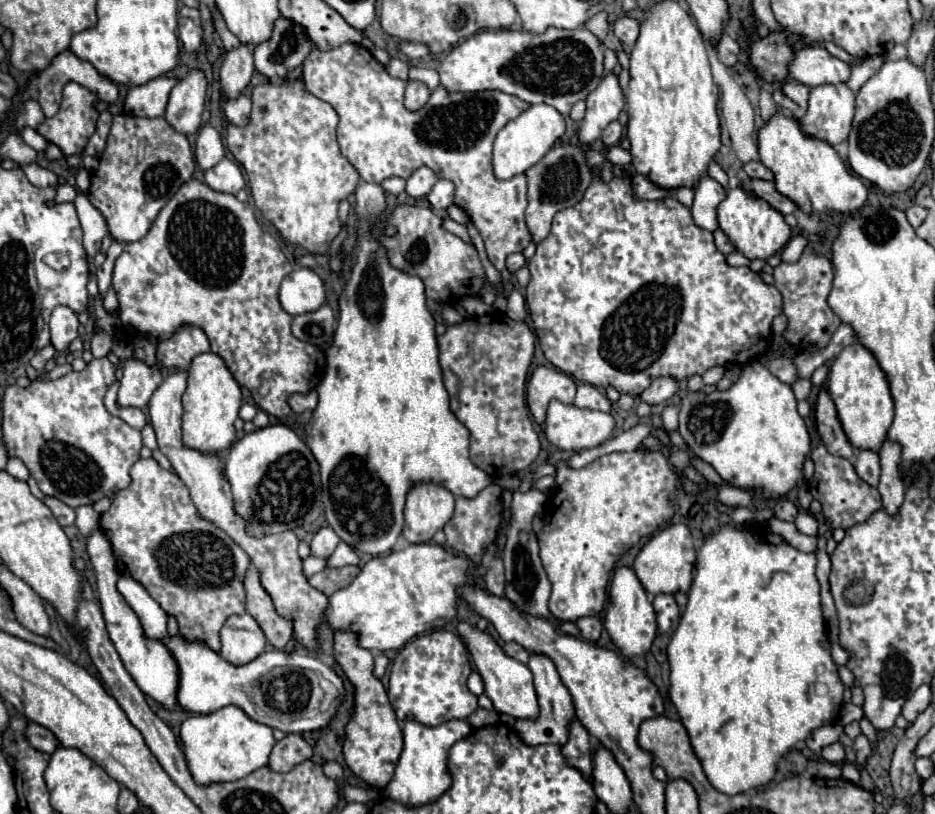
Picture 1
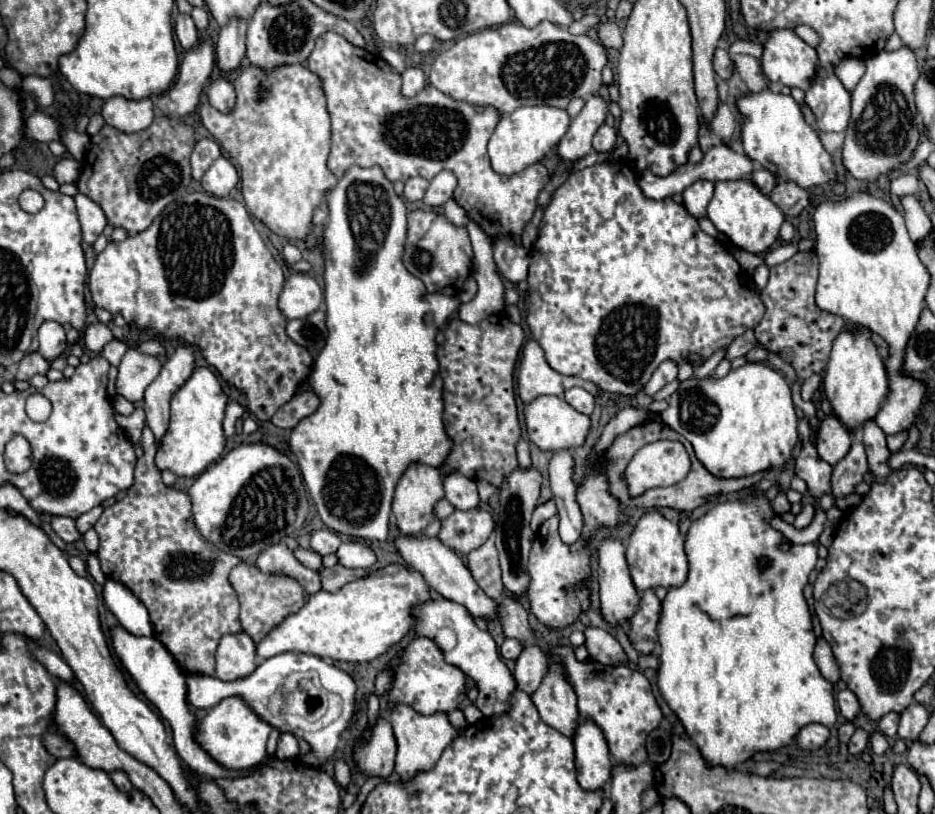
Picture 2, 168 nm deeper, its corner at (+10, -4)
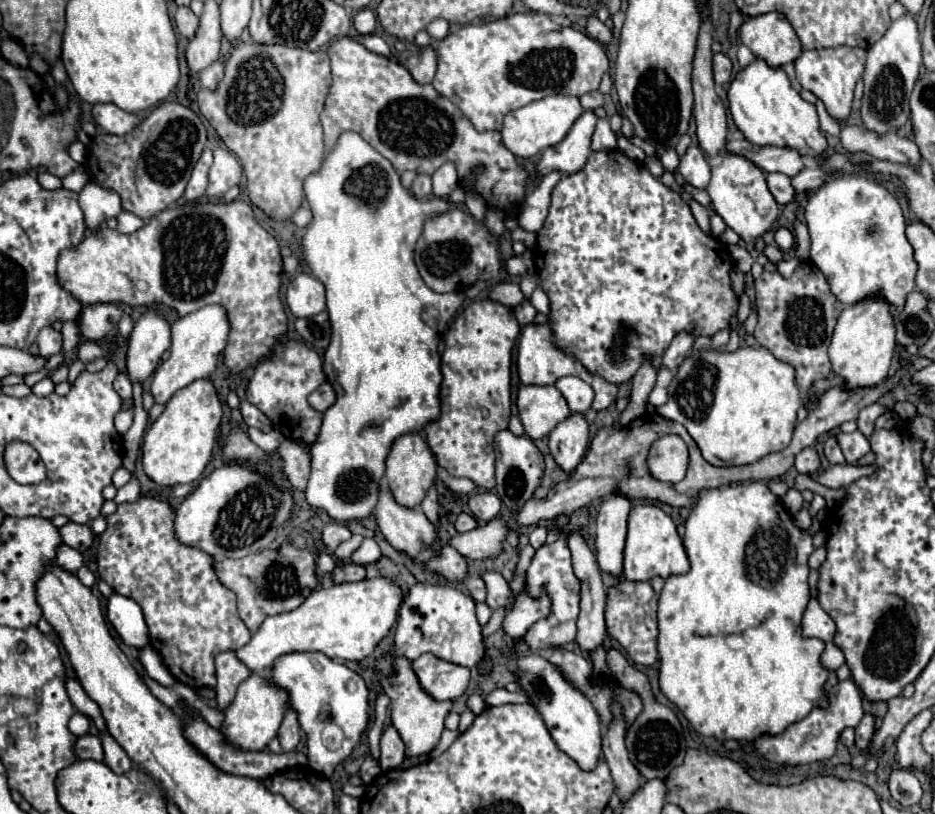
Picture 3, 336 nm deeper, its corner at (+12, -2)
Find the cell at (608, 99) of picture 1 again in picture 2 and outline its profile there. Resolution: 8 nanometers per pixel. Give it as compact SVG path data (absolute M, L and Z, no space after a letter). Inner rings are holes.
M590 95L578 117L570 121L566 135L560 139L558 153L566 161L578 161L592 151L592 137L604 123L608 105L600 95Z

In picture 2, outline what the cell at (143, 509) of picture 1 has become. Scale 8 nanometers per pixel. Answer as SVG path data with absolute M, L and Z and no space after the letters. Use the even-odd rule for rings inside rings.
M144 427L142 431L142 449L144 455L136 461L132 487L122 499L106 507L94 525L100 537L96 555L100 559L104 575L126 585L146 605L150 621L154 625L154 637L172 653L180 669L190 673L214 675L214 653L220 637L226 633L238 633L242 629L238 619L238 597L228 581L232 567L242 563L242 559L230 557L230 553L222 553L216 545L210 545L210 541L206 541L202 533L198 533L198 529L194 529L194 519L190 517L192 501L188 493L168 487L160 479L160 469L154 465L154 435L148 427Z

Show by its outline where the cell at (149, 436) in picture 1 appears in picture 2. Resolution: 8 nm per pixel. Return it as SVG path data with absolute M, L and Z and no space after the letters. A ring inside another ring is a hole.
M138 407L138 409L136 409L132 415L128 415L128 417L124 417L124 415L120 415L120 413L116 413L114 417L116 417L118 425L126 431L128 439L130 439L134 445L140 445L140 441L142 441L142 429L144 429L144 411L142 411L142 407Z

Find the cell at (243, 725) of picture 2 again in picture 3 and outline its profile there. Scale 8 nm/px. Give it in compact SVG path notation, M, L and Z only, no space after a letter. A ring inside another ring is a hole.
M252 673L240 687L236 693L236 699L232 701L232 705L224 711L226 719L222 725L222 733L224 737L246 751L262 751L266 749L266 745L276 737L280 723L284 719L284 713L288 709L288 693L286 689L274 685L268 677Z

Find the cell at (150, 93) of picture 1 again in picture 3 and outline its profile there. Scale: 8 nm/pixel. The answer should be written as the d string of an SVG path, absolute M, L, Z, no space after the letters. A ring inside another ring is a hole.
M96 103L92 107L92 117L96 125L110 135L126 135L142 121L138 115L126 113L112 103Z

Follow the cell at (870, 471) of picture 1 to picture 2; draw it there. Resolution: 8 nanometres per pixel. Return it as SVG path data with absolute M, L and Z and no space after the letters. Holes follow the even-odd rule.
M854 443L850 447L848 455L842 461L838 461L838 465L834 465L832 493L836 497L852 493L856 489L856 485L860 485L864 481L866 473L868 473L868 463L866 463L864 445Z

